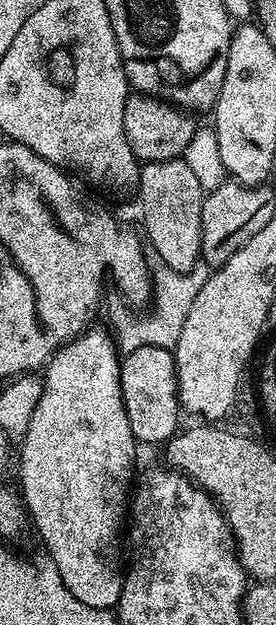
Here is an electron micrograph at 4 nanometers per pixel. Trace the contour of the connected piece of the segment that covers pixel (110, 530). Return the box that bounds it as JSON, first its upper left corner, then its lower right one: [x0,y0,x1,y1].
[17,326,137,609]

